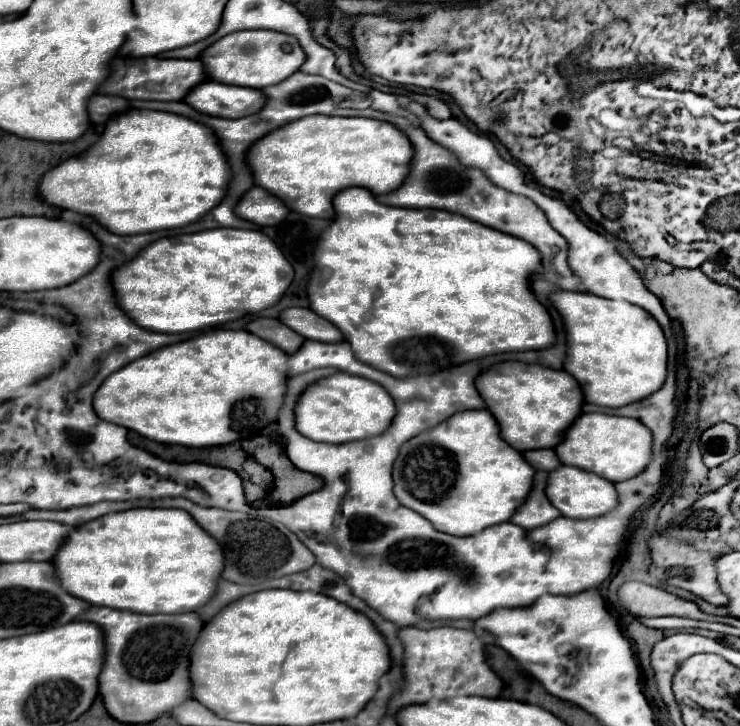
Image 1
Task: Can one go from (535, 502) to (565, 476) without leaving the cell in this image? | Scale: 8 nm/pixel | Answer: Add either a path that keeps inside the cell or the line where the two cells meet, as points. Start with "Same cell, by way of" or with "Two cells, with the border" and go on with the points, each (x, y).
Two cells, with the border (547, 472), (545, 494), (546, 497), (549, 498), (550, 503), (553, 504), (555, 508), (558, 508), (558, 511), (561, 511), (561, 516)

